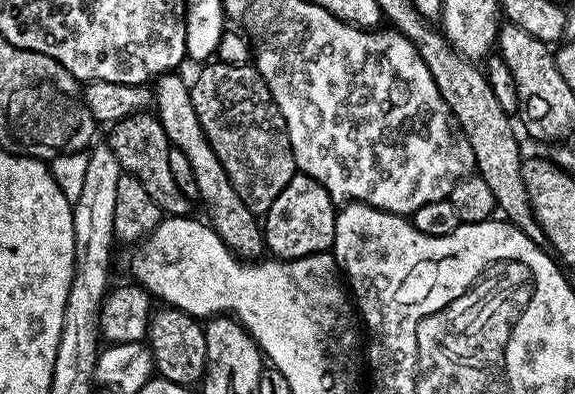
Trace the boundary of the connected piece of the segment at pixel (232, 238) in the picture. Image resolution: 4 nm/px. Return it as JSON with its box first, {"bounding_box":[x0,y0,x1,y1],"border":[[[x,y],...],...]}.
{"bounding_box":[152,72,266,259],"border":[[[178,72],[159,74],[153,83],[152,106],[156,111],[159,124],[163,126],[171,147],[184,152],[184,156],[188,156],[188,164],[192,164],[192,176],[196,176],[198,198],[206,205],[205,217],[210,227],[239,258],[261,259],[266,250],[263,227],[256,215],[248,208],[248,204],[240,200],[236,188],[232,188],[232,180],[228,180],[228,172],[224,172],[224,164],[220,164],[216,152],[212,152],[212,144],[208,144],[204,136],[204,128],[200,128],[200,116],[196,116],[196,108],[192,108],[190,86],[180,75],[181,73]]]}

